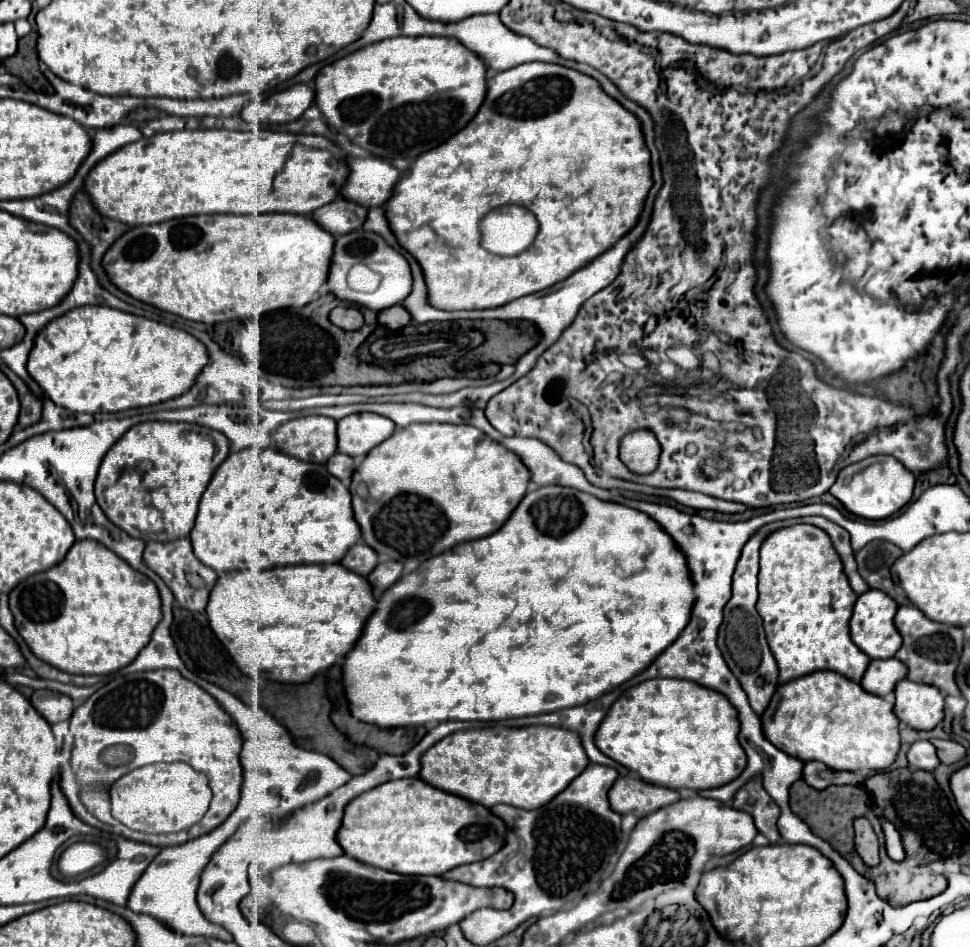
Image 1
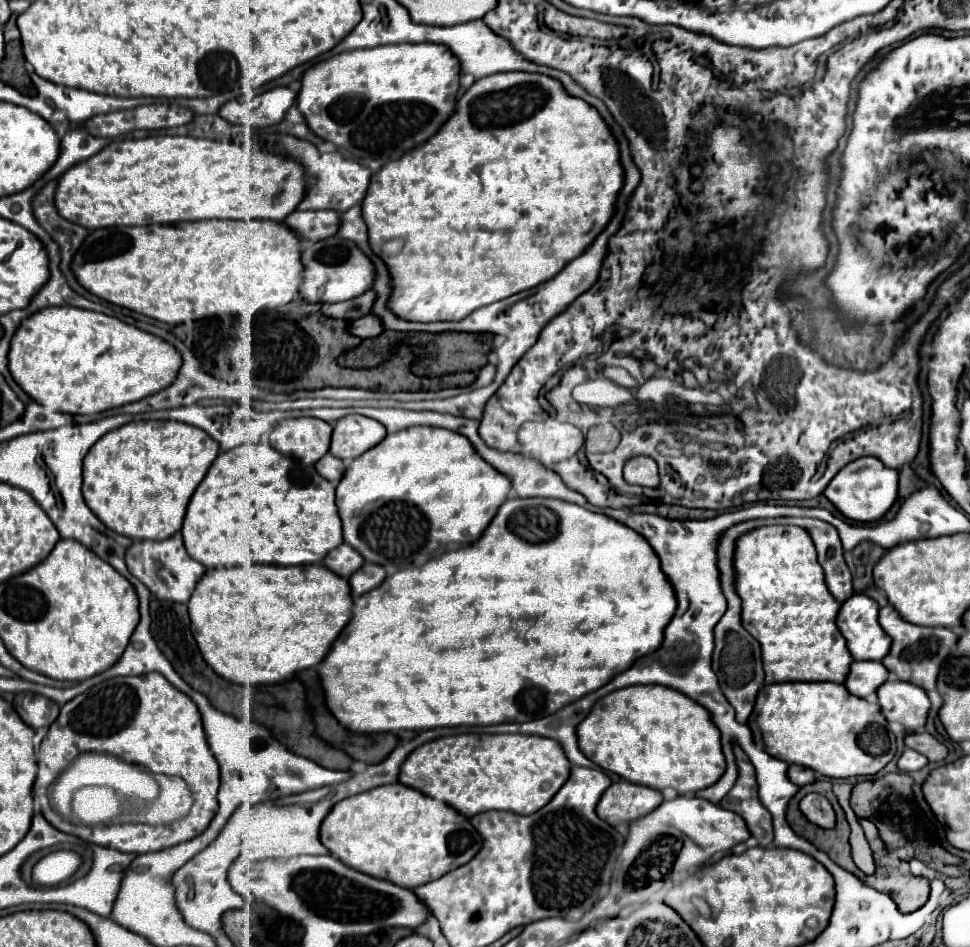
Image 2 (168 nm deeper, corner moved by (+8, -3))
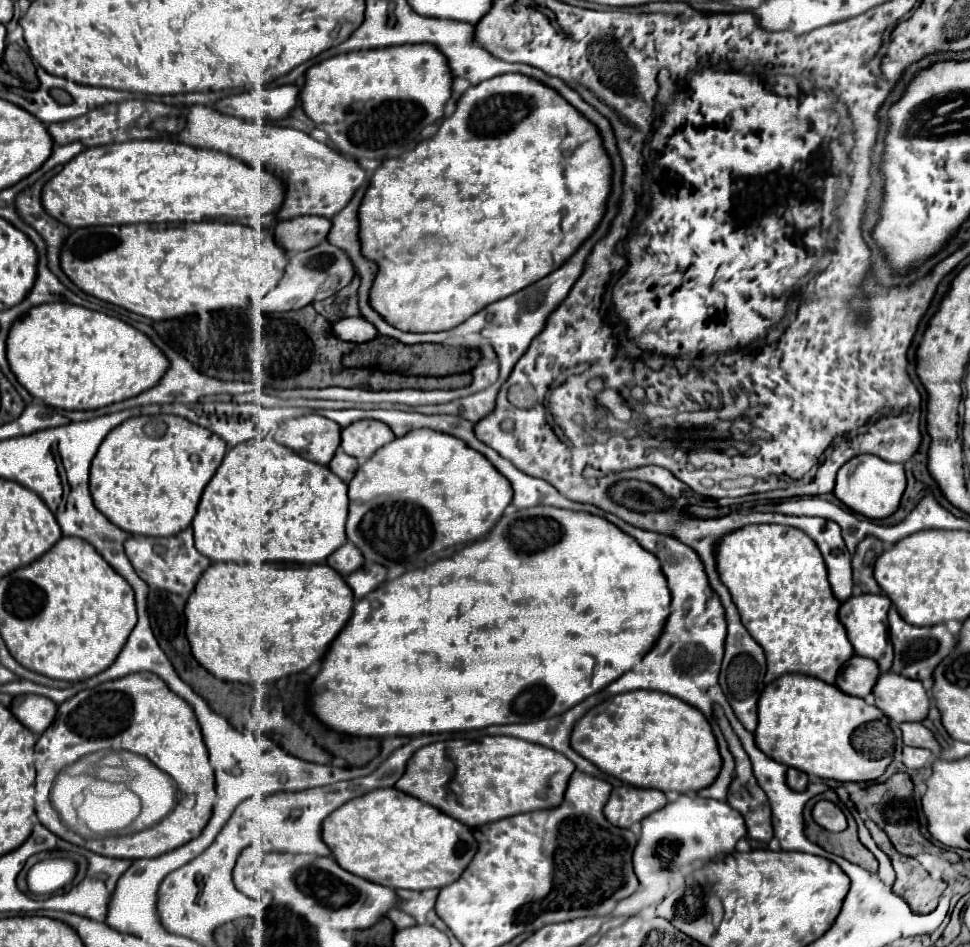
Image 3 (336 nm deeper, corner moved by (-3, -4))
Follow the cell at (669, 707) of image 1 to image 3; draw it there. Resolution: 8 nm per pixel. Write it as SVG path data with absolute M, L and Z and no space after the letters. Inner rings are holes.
M660 691L620 693L592 707L570 733L570 747L602 773L634 787L696 793L720 773L718 745L706 717Z

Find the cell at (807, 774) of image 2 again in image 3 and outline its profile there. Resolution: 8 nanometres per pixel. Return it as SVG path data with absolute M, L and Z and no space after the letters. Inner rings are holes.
M788 769L788 773L786 773L786 783L788 783L788 787L794 789L794 791L804 791L806 785L808 785L808 775L804 775L804 773L798 771L798 769Z

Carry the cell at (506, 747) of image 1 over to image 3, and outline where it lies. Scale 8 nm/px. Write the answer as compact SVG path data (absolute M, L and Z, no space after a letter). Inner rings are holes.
M484 737L482 741L448 741L444 745L446 757L440 749L434 757L430 753L424 755L424 749L414 753L394 787L468 827L506 819L516 813L558 807L574 771L574 765L562 753L516 737Z

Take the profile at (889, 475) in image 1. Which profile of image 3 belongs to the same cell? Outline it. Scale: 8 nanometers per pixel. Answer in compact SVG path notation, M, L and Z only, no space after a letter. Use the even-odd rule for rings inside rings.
M856 455L840 467L834 495L854 513L860 513L868 519L884 519L898 509L904 487L906 477L904 467L900 463L888 463L876 455Z

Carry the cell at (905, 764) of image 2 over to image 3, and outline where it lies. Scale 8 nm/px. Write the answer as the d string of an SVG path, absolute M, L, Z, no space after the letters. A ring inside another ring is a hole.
M904 747L902 749L902 763L908 769L920 769L924 765L928 765L932 761L932 753L928 753L926 749L918 749L918 747Z

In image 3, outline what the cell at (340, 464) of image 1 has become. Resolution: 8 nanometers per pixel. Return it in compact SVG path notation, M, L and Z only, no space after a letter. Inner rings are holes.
M338 449L336 455L334 455L334 459L330 461L330 469L332 469L332 471L334 471L342 481L346 481L346 483L354 477L358 465L360 465L358 459L346 455L342 449Z

